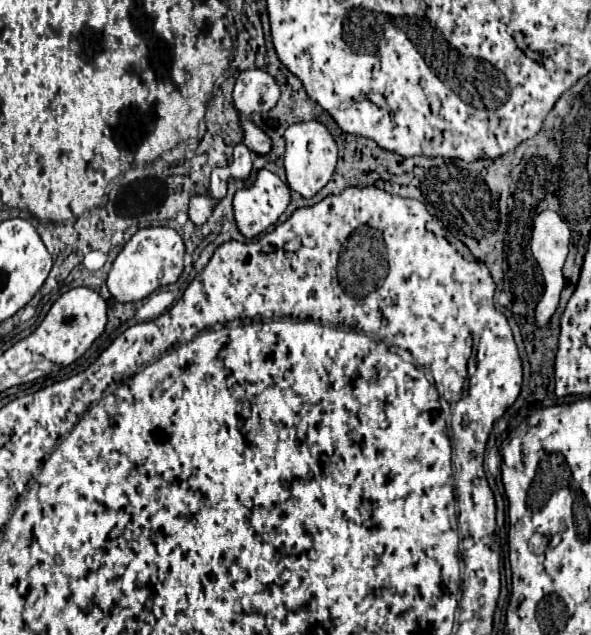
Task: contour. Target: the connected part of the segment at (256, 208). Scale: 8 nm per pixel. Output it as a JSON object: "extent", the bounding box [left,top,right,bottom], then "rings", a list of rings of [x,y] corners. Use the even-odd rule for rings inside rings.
{"extent":[234,169,290,239],"rings":[[[260,169],[256,183],[250,189],[240,189],[234,195],[234,217],[240,233],[254,239],[264,233],[290,203],[290,189],[268,169]]]}

